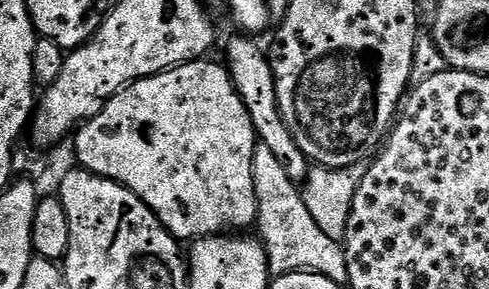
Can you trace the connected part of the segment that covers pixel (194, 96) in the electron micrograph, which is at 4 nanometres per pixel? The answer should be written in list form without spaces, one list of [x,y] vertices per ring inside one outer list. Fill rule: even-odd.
[[[210,61],[185,63],[172,68],[170,71],[161,71],[160,74],[147,79],[136,80],[133,85],[121,91],[119,95],[115,95],[107,103],[106,108],[96,118],[91,119],[88,124],[95,153],[115,171],[111,172],[119,180],[130,185],[137,185],[143,192],[151,191],[162,203],[175,203],[186,214],[187,221],[199,231],[197,234],[202,237],[226,233],[231,229],[250,229],[246,227],[252,226],[257,221],[258,211],[260,212],[260,187],[256,182],[256,155],[254,159],[254,150],[260,147],[259,133],[254,126],[253,117],[251,117],[237,85],[231,78],[231,72],[223,64],[222,68],[218,63],[206,62]]]

